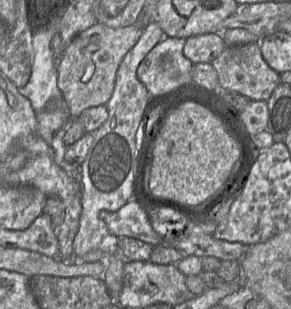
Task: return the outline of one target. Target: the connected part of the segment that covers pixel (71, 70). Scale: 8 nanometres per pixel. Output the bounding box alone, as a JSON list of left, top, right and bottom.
[57,23,141,118]

